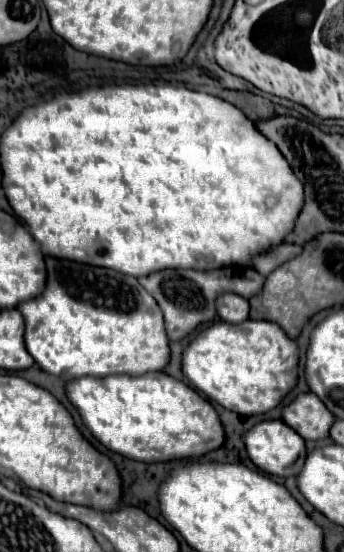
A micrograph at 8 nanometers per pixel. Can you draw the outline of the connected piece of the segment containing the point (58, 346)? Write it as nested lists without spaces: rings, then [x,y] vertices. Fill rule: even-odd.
[[[46,258],[46,268],[48,282],[44,294],[18,308],[26,320],[26,348],[42,370],[60,376],[62,380],[76,380],[82,376],[106,378],[114,374],[142,376],[168,366],[170,340],[164,330],[160,306],[134,276],[58,258]]]

